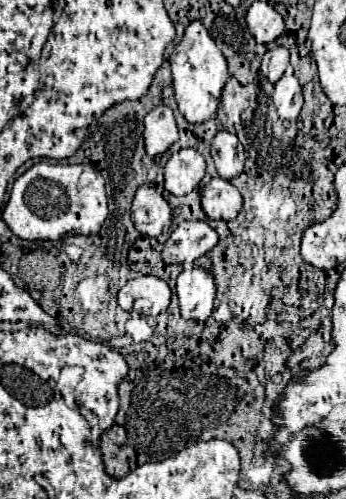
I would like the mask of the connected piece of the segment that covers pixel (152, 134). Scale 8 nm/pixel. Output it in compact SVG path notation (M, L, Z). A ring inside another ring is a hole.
M165 104L153 108L145 116L143 126L145 126L145 130L143 130L145 150L147 150L149 158L157 158L157 156L165 154L169 150L169 146L179 140L173 112Z

